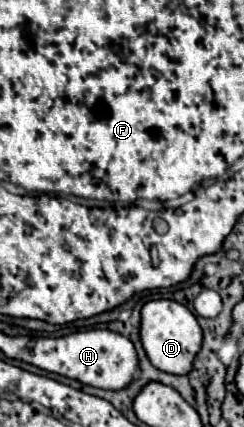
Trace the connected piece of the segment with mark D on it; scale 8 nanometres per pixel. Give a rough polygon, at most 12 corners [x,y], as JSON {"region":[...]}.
{"region":[[175,300],[143,304],[139,336],[151,364],[187,374],[203,340]]}

